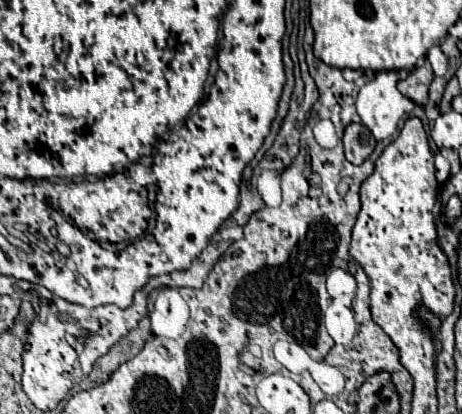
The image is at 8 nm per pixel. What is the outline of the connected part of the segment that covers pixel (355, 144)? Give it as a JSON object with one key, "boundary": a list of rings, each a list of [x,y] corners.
{"boundary":[[[351,123],[345,127],[343,133],[343,147],[345,147],[345,157],[353,165],[361,165],[375,149],[375,137],[365,129],[365,125]]]}

